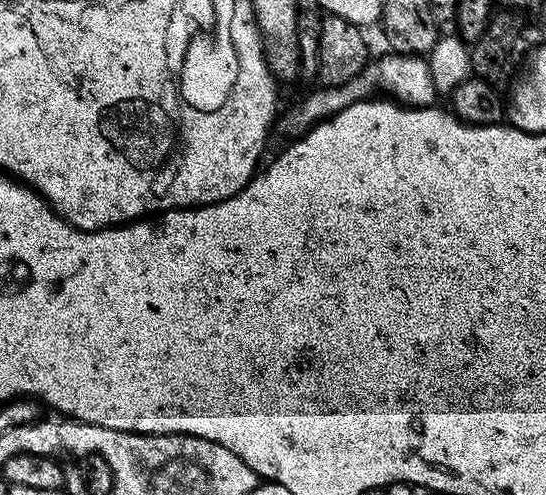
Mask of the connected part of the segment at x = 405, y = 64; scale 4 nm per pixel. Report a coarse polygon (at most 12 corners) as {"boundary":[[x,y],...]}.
{"boundary":[[386,55],[352,80],[317,88],[280,118],[301,136],[375,97],[430,108],[440,98],[425,57]]}

